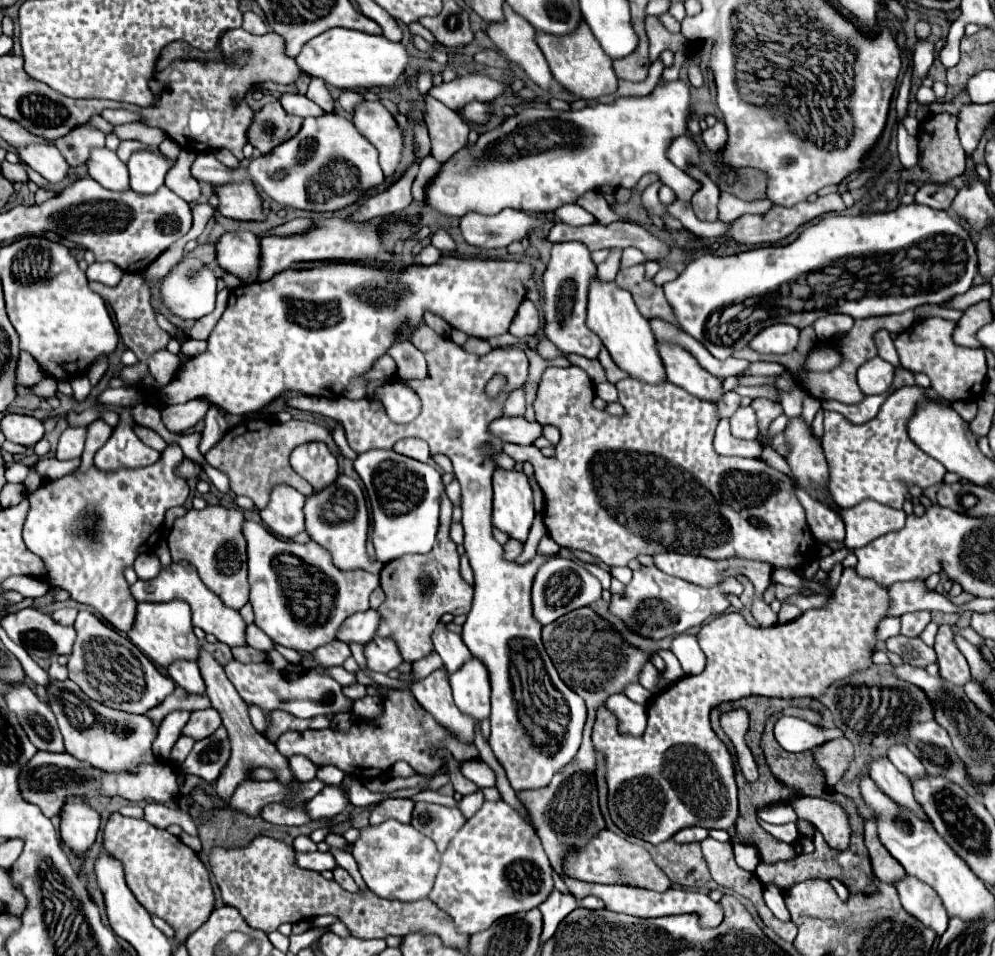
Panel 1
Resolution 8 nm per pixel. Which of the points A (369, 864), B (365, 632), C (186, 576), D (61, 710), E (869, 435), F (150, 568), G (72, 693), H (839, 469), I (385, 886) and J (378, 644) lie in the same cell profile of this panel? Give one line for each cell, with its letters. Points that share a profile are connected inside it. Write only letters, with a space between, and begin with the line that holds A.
A I
B
C
D G
E H
F
J

